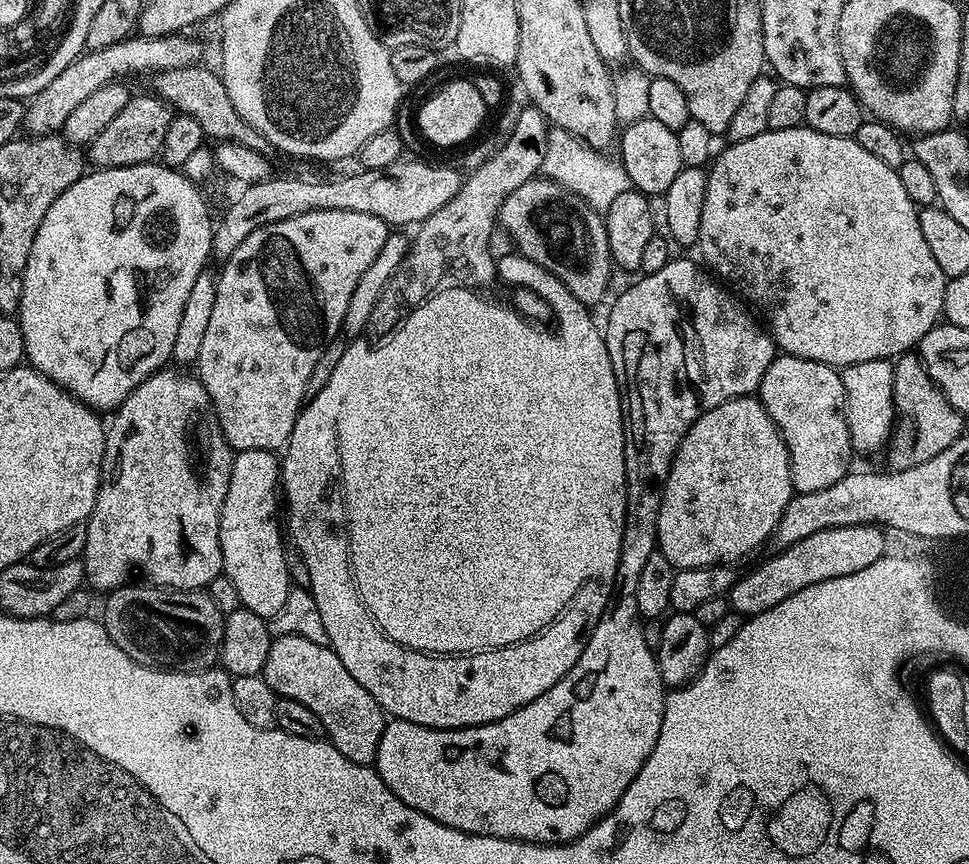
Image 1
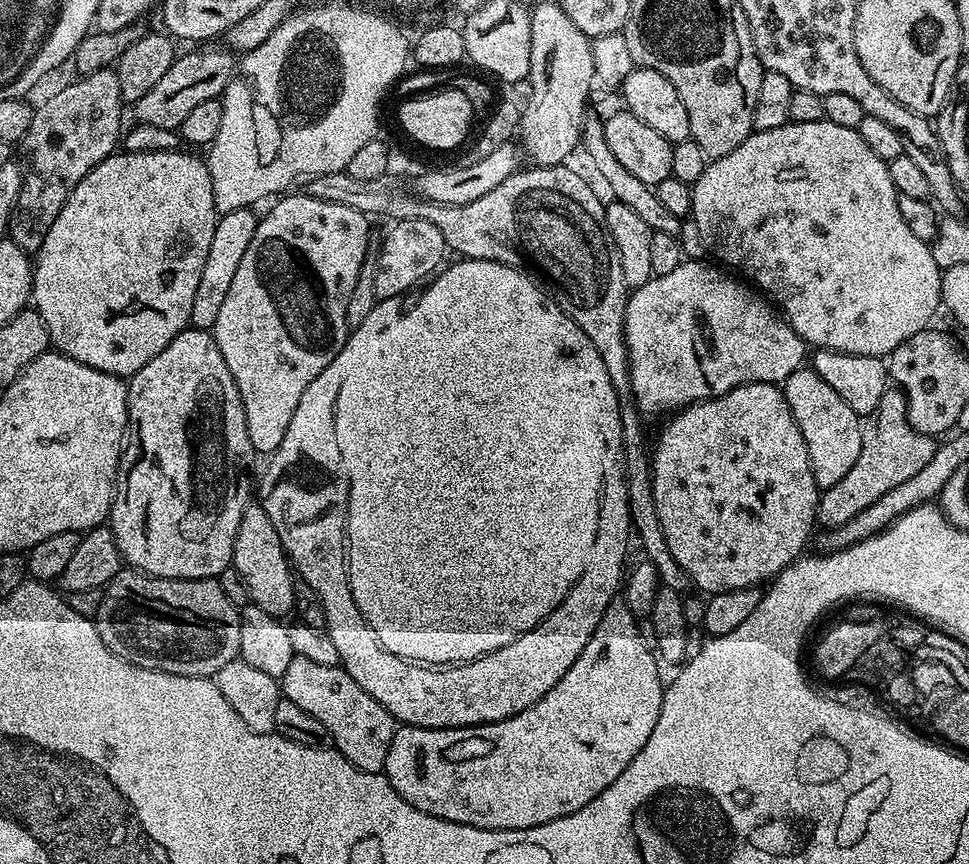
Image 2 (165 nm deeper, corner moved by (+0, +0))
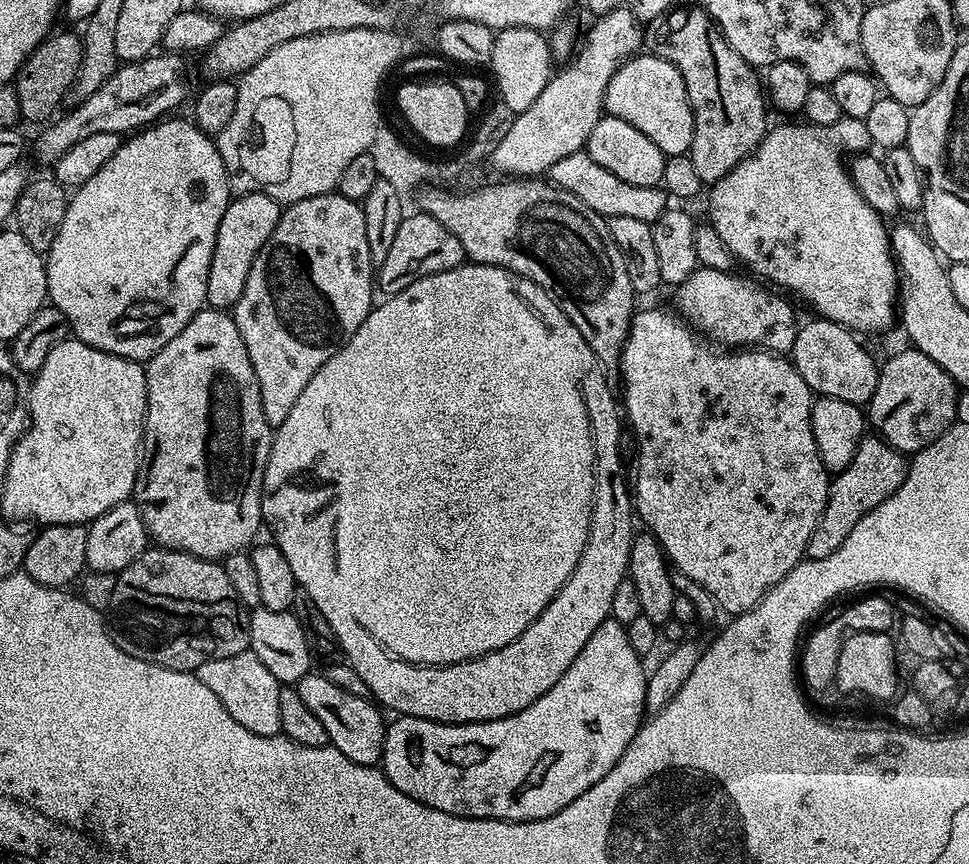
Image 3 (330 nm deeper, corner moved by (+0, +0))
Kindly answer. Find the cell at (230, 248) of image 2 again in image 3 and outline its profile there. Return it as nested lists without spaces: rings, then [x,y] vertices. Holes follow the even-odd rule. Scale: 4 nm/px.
[[[246,192],[229,199],[226,214],[218,226],[214,242],[214,258],[210,262],[210,274],[206,278],[206,304],[210,308],[231,310],[235,308],[246,286],[246,274],[254,266],[258,250],[270,238],[274,226],[278,226],[282,206],[274,198],[261,192]]]

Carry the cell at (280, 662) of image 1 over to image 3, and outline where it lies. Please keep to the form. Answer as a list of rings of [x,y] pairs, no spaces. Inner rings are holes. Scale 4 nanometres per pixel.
[[[313,670],[303,676],[295,685],[296,693],[314,710],[314,715],[322,726],[326,726],[326,734],[331,747],[346,754],[349,762],[362,765],[365,768],[375,767],[381,763],[384,755],[384,733],[386,720],[380,717],[381,709],[371,699],[363,700],[354,694],[346,694],[330,682],[319,671]],[[380,711],[380,712],[379,712]]]

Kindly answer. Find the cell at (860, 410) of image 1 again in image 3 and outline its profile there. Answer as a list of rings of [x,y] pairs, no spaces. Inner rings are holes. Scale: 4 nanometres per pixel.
[[[812,318],[809,324],[801,323],[797,327],[790,359],[792,365],[798,370],[798,374],[802,374],[806,386],[810,386],[817,397],[842,398],[842,402],[864,406],[867,405],[868,399],[874,394],[874,386],[878,386],[880,370],[878,360],[875,360],[860,345],[860,340],[861,337],[853,332],[851,328],[844,328],[840,324],[835,324],[832,320]]]

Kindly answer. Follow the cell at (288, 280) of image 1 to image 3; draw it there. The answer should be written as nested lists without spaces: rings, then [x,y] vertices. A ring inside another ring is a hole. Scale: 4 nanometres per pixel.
[[[335,191],[328,193],[327,196],[302,198],[298,202],[287,205],[281,211],[278,226],[274,226],[262,250],[258,250],[254,258],[254,266],[250,266],[250,274],[246,274],[246,286],[242,290],[242,298],[238,298],[235,308],[231,309],[232,317],[236,319],[238,326],[238,334],[242,334],[242,342],[246,342],[250,362],[254,362],[254,374],[258,374],[258,386],[262,394],[262,414],[273,430],[280,428],[282,422],[286,422],[294,402],[298,402],[302,390],[306,390],[306,382],[310,382],[310,378],[318,374],[321,366],[330,358],[334,358],[334,354],[338,354],[338,350],[342,350],[346,342],[350,342],[358,326],[362,326],[362,322],[370,315],[374,307],[372,288],[374,292],[374,265],[370,258],[370,245],[366,243],[366,218],[363,207],[357,201],[341,196],[339,191]]]

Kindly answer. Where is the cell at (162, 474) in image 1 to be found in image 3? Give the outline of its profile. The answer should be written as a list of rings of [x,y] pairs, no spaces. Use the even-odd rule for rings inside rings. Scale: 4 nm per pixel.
[[[203,307],[198,314],[194,314],[194,318],[187,324],[178,334],[174,334],[174,338],[170,338],[170,342],[166,342],[166,346],[162,346],[162,350],[158,350],[158,354],[154,354],[146,361],[144,370],[146,374],[146,390],[148,391],[148,409],[146,410],[146,418],[144,419],[144,443],[142,445],[142,463],[140,465],[140,476],[136,480],[136,490],[134,493],[134,503],[140,507],[140,513],[144,519],[144,524],[148,527],[149,537],[161,548],[173,548],[179,552],[185,552],[191,556],[197,556],[203,560],[214,560],[222,562],[230,554],[245,551],[257,539],[260,528],[262,532],[262,517],[260,515],[260,495],[262,494],[262,482],[264,481],[264,471],[266,470],[266,462],[268,455],[272,449],[272,438],[274,435],[273,428],[266,422],[266,418],[262,414],[262,394],[258,386],[258,374],[254,374],[254,362],[250,362],[250,354],[246,350],[246,342],[242,342],[242,334],[238,334],[238,326],[236,319],[232,317],[231,311],[222,308]]]

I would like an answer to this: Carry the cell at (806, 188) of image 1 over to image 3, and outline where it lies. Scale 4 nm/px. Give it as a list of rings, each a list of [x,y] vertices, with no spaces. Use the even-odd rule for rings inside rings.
[[[807,122],[799,123],[780,124],[777,128],[776,125],[769,127],[755,150],[745,160],[738,162],[738,166],[734,166],[734,170],[730,170],[730,174],[726,174],[726,178],[722,178],[717,184],[711,185],[712,216],[710,216],[710,223],[714,226],[714,230],[718,230],[718,236],[722,238],[722,242],[726,242],[732,256],[739,263],[741,260],[749,268],[747,271],[753,277],[759,278],[785,293],[793,292],[794,295],[801,296],[806,303],[812,304],[813,310],[816,311],[813,313],[817,317],[832,320],[835,324],[840,324],[844,328],[851,328],[857,334],[864,334],[867,328],[872,332],[880,332],[883,330],[884,324],[880,321],[879,272],[884,272],[887,268],[890,268],[890,270],[896,268],[896,257],[891,243],[889,243],[890,228],[882,219],[880,213],[872,209],[870,202],[866,202],[866,198],[862,198],[862,194],[858,192],[858,186],[854,186],[852,181],[849,165],[846,160],[840,157],[843,152],[848,152],[847,154],[863,153],[865,151],[865,141],[863,139],[861,139],[862,141],[847,140],[844,136],[836,136],[838,134],[836,128],[814,128]]]

